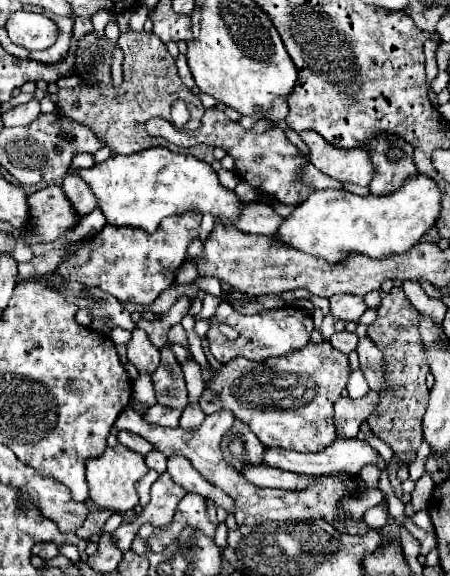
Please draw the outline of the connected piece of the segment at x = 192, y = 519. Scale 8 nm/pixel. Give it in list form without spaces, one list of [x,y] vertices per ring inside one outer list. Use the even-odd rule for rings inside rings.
[[[186,494],[182,498],[182,502],[178,504],[176,512],[174,512],[174,520],[166,526],[166,528],[156,528],[156,536],[162,534],[162,540],[176,540],[178,534],[182,532],[182,528],[186,526],[194,526],[200,528],[206,536],[214,536],[216,526],[210,522],[208,512],[206,512],[206,502],[202,496],[198,494]]]

